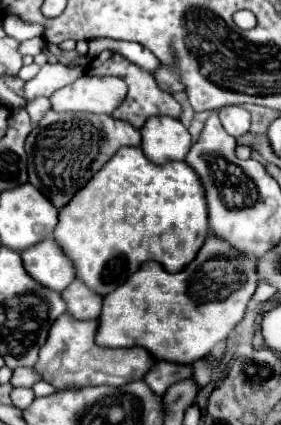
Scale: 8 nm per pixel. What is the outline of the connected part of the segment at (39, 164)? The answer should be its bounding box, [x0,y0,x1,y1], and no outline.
[26,112,142,210]

